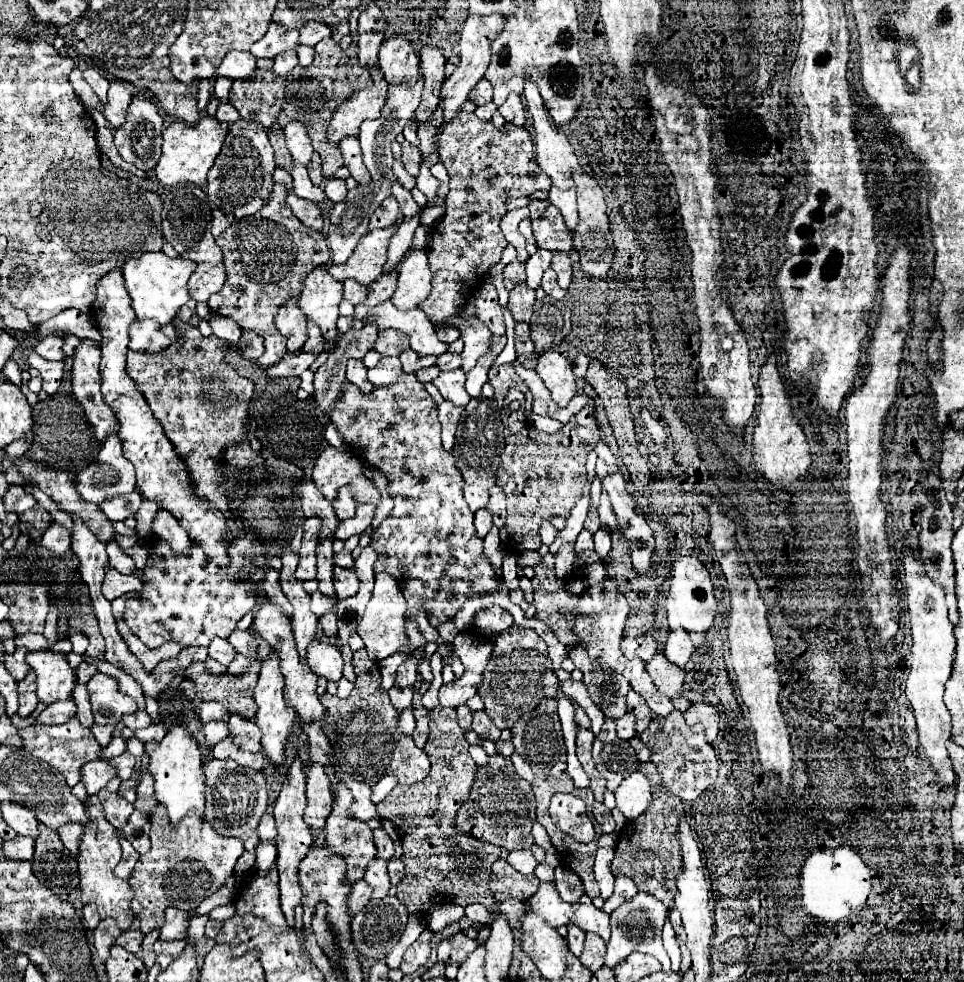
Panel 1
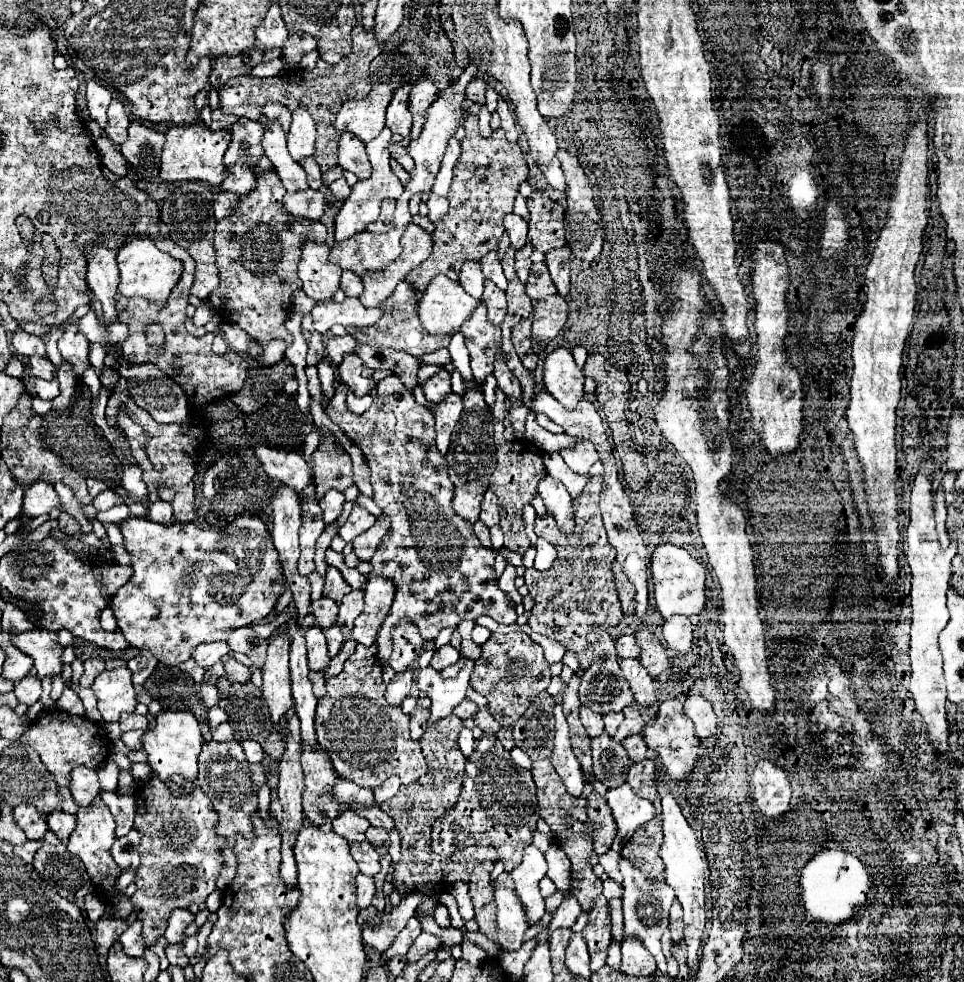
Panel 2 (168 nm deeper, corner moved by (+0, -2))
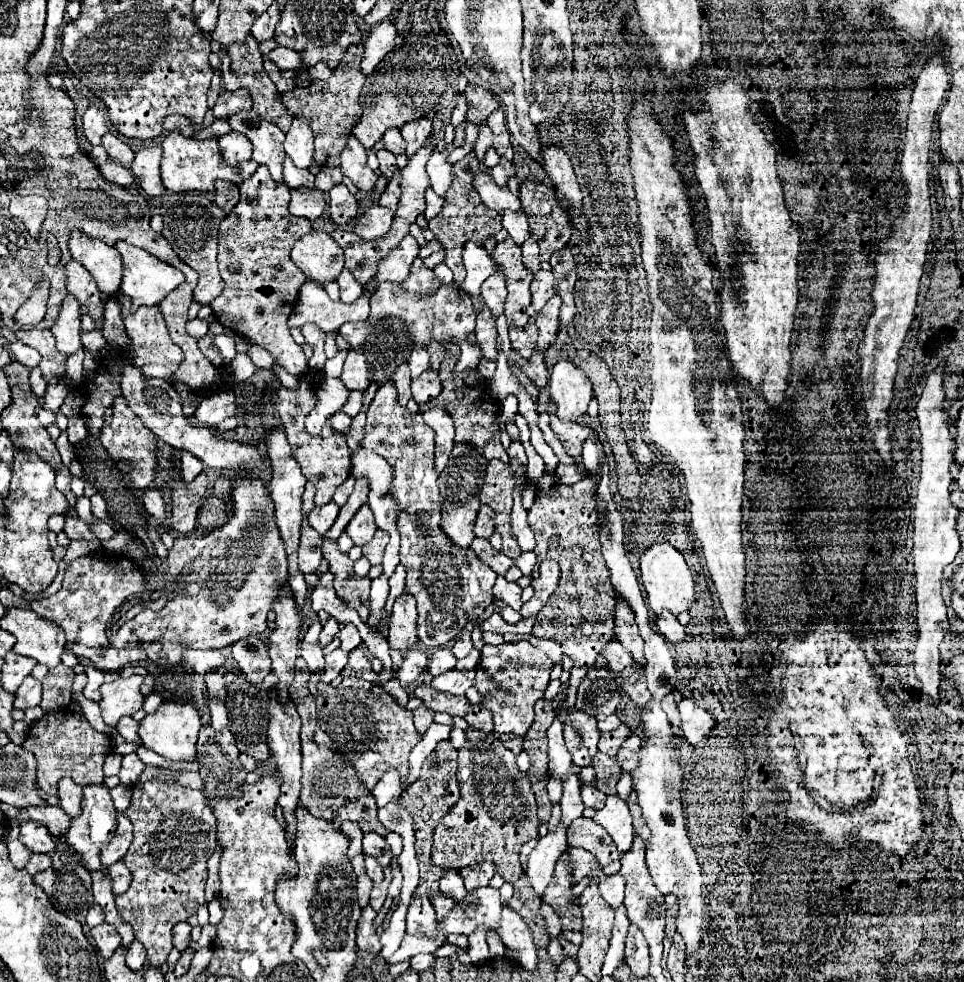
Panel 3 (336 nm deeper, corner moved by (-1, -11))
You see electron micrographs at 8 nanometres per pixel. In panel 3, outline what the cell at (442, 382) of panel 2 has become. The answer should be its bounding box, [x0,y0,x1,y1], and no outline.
[411,369,441,405]

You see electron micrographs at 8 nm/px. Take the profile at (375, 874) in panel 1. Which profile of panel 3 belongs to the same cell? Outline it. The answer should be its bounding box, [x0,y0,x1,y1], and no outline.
[369,867,393,911]

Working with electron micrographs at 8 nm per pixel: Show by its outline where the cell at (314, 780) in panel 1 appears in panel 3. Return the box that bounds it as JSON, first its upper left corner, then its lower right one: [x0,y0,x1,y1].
[289,657,389,837]

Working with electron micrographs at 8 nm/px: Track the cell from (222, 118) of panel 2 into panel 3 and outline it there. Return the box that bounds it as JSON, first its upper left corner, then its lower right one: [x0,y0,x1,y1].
[195,119,231,139]

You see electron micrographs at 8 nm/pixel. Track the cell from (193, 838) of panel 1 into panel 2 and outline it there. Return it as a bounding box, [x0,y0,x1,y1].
[132,774,228,946]

